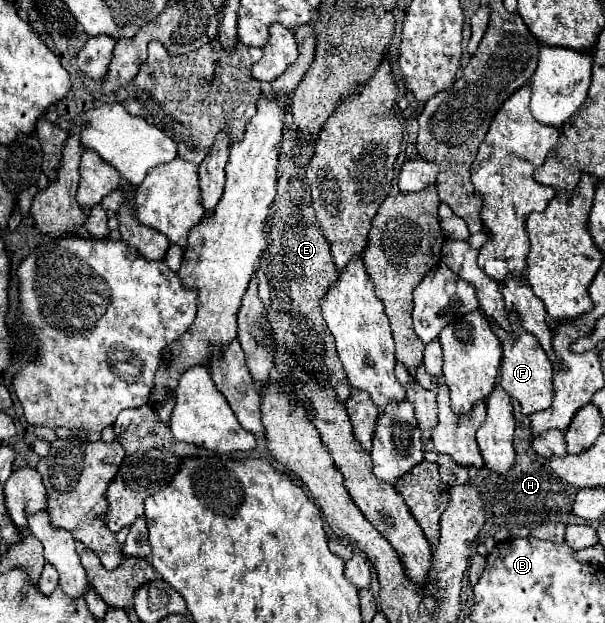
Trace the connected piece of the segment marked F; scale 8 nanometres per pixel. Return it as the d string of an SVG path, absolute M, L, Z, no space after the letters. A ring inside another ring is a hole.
M492 322L494 334L502 344L502 362L500 362L500 380L498 384L508 392L510 398L522 404L522 414L528 416L538 410L546 410L552 404L552 362L524 328L516 328L514 332L506 332ZM534 344L534 346L532 346ZM508 356L508 358L506 358Z

